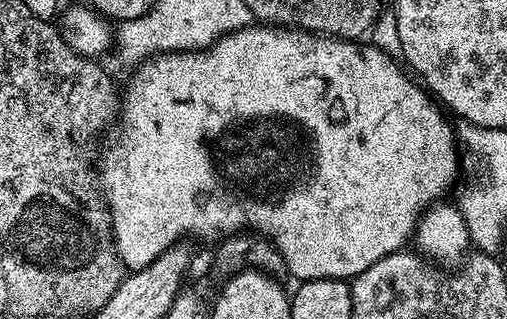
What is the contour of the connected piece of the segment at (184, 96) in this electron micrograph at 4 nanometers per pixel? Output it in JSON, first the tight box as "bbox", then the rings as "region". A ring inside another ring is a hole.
{"bbox":[100,26,460,282],"region":[[[251,26],[242,28],[239,32],[230,32],[227,36],[222,36],[209,48],[195,50],[193,52],[164,52],[157,56],[149,57],[148,62],[142,62],[138,68],[138,73],[130,80],[130,89],[123,91],[120,96],[120,125],[122,129],[114,136],[114,141],[106,150],[106,165],[103,166],[102,172],[100,168],[100,188],[104,193],[107,208],[110,209],[110,221],[114,227],[114,246],[118,253],[118,257],[122,259],[123,265],[127,269],[137,270],[139,268],[147,268],[156,258],[160,258],[160,254],[164,254],[164,250],[168,250],[173,244],[179,243],[183,239],[185,232],[188,234],[198,234],[198,224],[202,224],[202,232],[206,228],[206,220],[218,220],[218,212],[222,212],[222,220],[226,220],[222,230],[228,234],[237,234],[243,231],[239,224],[234,224],[234,220],[242,220],[247,226],[254,220],[258,220],[258,225],[253,231],[266,237],[267,240],[273,242],[280,250],[280,254],[284,254],[284,262],[286,263],[286,272],[295,276],[295,281],[305,282],[307,280],[344,280],[349,281],[351,278],[358,276],[364,270],[368,270],[368,266],[372,266],[372,262],[380,262],[380,258],[391,256],[393,252],[403,251],[407,247],[408,241],[414,235],[414,229],[418,226],[418,219],[422,213],[430,207],[431,204],[441,201],[442,196],[454,184],[454,179],[458,176],[458,156],[460,158],[460,148],[456,143],[456,128],[452,123],[446,121],[447,113],[428,95],[427,89],[421,83],[415,82],[409,75],[408,77],[402,73],[403,65],[397,64],[395,57],[389,52],[381,52],[379,48],[374,47],[369,42],[355,42],[352,40],[339,40],[336,36],[324,36],[312,32],[304,32],[295,30],[289,26]]]}

